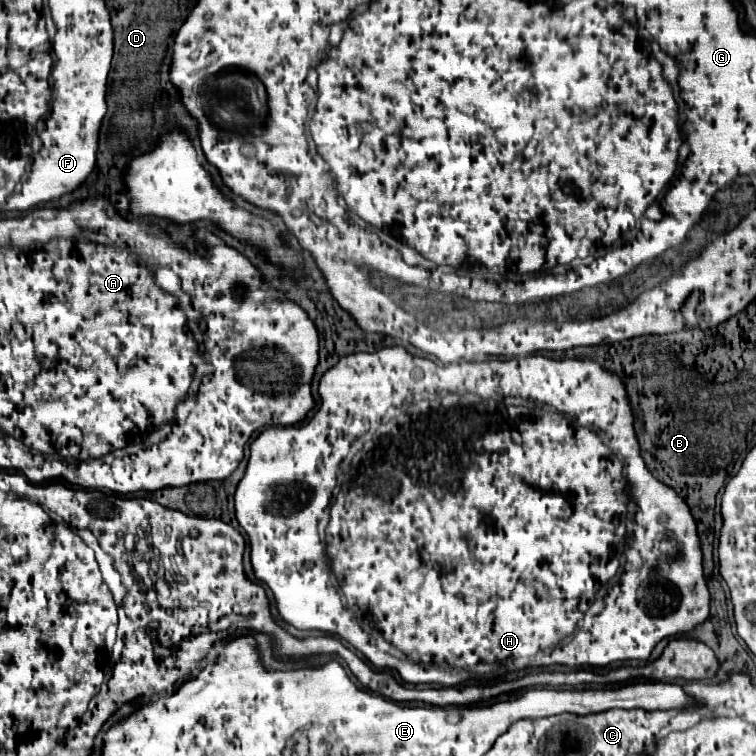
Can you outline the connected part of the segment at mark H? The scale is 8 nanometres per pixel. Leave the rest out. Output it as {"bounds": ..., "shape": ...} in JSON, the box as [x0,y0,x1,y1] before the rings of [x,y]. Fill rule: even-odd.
{"bounds":[235,346,709,686],"shape":[[[389,346],[389,348],[381,348],[381,350],[379,350],[379,352],[373,352],[373,354],[367,354],[367,352],[359,352],[359,354],[351,354],[351,356],[345,356],[345,358],[341,358],[341,360],[339,360],[339,362],[337,362],[337,366],[333,366],[333,368],[331,368],[331,370],[327,370],[327,372],[325,372],[325,374],[323,374],[323,378],[321,378],[321,386],[319,386],[319,394],[321,394],[321,408],[319,408],[319,410],[317,410],[317,412],[315,412],[315,414],[313,414],[313,418],[311,418],[311,420],[309,420],[309,422],[307,422],[307,424],[303,424],[303,426],[295,426],[295,428],[265,428],[265,430],[263,430],[263,432],[261,432],[261,434],[259,434],[259,436],[257,436],[257,438],[255,438],[255,440],[253,440],[253,444],[251,444],[251,446],[249,446],[249,448],[251,448],[251,456],[249,456],[249,464],[247,464],[247,472],[245,472],[245,476],[243,476],[243,480],[241,480],[241,482],[239,482],[239,486],[237,486],[237,492],[235,492],[235,510],[237,510],[237,520],[239,520],[239,524],[241,524],[241,528],[243,528],[243,530],[245,530],[245,532],[247,532],[247,536],[249,536],[249,542],[251,542],[251,564],[253,564],[253,570],[255,570],[255,576],[257,576],[257,578],[259,578],[259,580],[263,580],[263,582],[265,582],[265,584],[267,584],[267,586],[269,586],[269,588],[271,588],[271,590],[273,590],[273,594],[275,594],[275,600],[277,600],[277,608],[279,608],[279,614],[281,614],[281,616],[283,616],[283,620],[285,620],[285,622],[289,622],[289,624],[293,624],[293,626],[295,626],[295,628],[299,628],[299,630],[319,630],[319,632],[327,632],[327,634],[335,634],[335,636],[339,636],[339,638],[343,638],[343,640],[347,640],[347,642],[349,642],[349,644],[353,644],[353,646],[355,646],[355,648],[357,648],[357,650],[359,650],[359,652],[361,652],[361,654],[363,654],[363,656],[365,656],[365,658],[367,658],[367,660],[369,660],[369,662],[371,662],[371,664],[373,664],[373,666],[375,666],[375,668],[389,668],[389,670],[397,670],[397,672],[399,672],[399,676],[401,676],[401,678],[403,678],[403,680],[405,680],[405,682],[409,682],[409,684],[441,684],[441,686],[457,686],[457,684],[473,684],[473,682],[475,682],[475,680],[487,680],[487,678],[491,678],[491,676],[487,676],[487,674],[493,674],[493,676],[497,676],[497,674],[503,674],[503,672],[507,672],[507,666],[509,666],[509,668],[511,668],[511,664],[513,664],[513,668],[511,668],[511,670],[523,670],[523,668],[527,668],[527,666],[551,666],[551,664],[563,664],[563,666],[569,666],[569,668],[579,668],[579,666],[607,666],[607,664],[611,664],[611,662],[617,662],[617,660],[647,660],[647,658],[649,658],[649,654],[651,654],[651,650],[653,650],[653,648],[655,648],[655,644],[657,644],[657,642],[659,642],[659,640],[663,640],[663,638],[667,638],[667,636],[675,636],[675,634],[679,634],[679,632],[689,632],[689,630],[691,630],[691,628],[695,628],[695,626],[697,626],[697,624],[701,624],[701,622],[703,622],[703,620],[705,620],[705,618],[707,618],[707,616],[709,616],[709,590],[707,590],[707,584],[705,584],[705,580],[703,580],[703,566],[701,566],[701,560],[703,560],[703,556],[701,556],[701,544],[699,544],[699,538],[697,538],[697,528],[695,528],[695,520],[693,520],[693,518],[691,518],[691,512],[689,512],[689,508],[687,508],[687,504],[685,504],[685,502],[683,502],[683,500],[681,500],[681,498],[679,498],[679,496],[677,496],[677,494],[675,494],[675,490],[673,490],[673,488],[669,488],[669,486],[665,486],[665,484],[661,484],[661,482],[659,482],[659,480],[655,480],[655,478],[653,478],[653,476],[651,476],[651,474],[649,474],[649,470],[647,470],[647,468],[645,468],[645,463],[644,463],[644,460],[643,460],[643,458],[641,458],[641,454],[640,454],[640,448],[639,448],[639,444],[638,444],[638,441],[637,441],[637,440],[635,440],[635,432],[633,432],[633,414],[631,414],[631,408],[629,408],[629,400],[627,400],[627,394],[625,394],[625,386],[623,386],[623,382],[621,382],[621,380],[619,380],[619,378],[617,378],[617,376],[615,376],[615,374],[611,374],[611,372],[607,372],[607,370],[603,370],[603,368],[601,368],[601,366],[599,366],[599,364],[595,364],[595,362],[589,362],[589,360],[551,360],[551,358],[545,358],[545,356],[531,356],[531,358],[521,358],[521,360],[517,360],[517,358],[513,358],[513,360],[489,360],[489,362],[469,362],[469,364],[457,364],[457,366],[453,366],[453,368],[451,368],[451,366],[441,366],[441,364],[435,364],[435,362],[431,362],[431,360],[427,360],[427,358],[417,358],[417,356],[411,356],[411,354],[409,354],[409,352],[407,352],[407,350],[403,350],[403,348],[401,348],[401,346]],[[479,388],[489,388],[489,390],[495,390],[495,392],[497,392],[497,394],[498,394],[498,395],[499,395],[499,396],[500,396],[500,395],[501,395],[501,396],[503,396],[503,397],[506,397],[506,396],[511,396],[511,397],[513,397],[513,398],[525,398],[525,400],[527,400],[527,402],[528,402],[528,408],[525,408],[525,406],[523,406],[523,404],[507,404],[507,402],[497,402],[497,400],[493,400],[493,398],[481,398],[481,396],[477,396],[477,394],[467,394],[467,396],[465,396],[465,394],[466,394],[466,393],[467,393],[467,390],[479,390]],[[373,422],[377,422],[377,426],[375,426],[375,434],[373,434],[373,436],[367,436],[367,440],[365,440],[365,442],[363,442],[363,440],[361,440],[361,444],[359,444],[359,442],[357,442],[357,446],[355,446],[355,450],[353,450],[353,454],[351,454],[351,468],[353,468],[353,464],[355,464],[355,466],[357,466],[357,470],[355,470],[355,476],[353,476],[353,478],[351,478],[351,476],[349,476],[349,478],[339,478],[339,472],[341,472],[341,458],[345,458],[345,454],[349,454],[349,446],[353,446],[353,442],[355,442],[355,440],[357,440],[357,438],[359,438],[359,436],[361,436],[361,434],[365,434],[365,430],[369,430],[369,426],[371,426],[371,424],[373,424]],[[585,424],[593,424],[593,428],[595,428],[595,430],[597,430],[597,432],[599,432],[599,434],[603,434],[603,438],[605,438],[605,446],[603,446],[603,442],[601,442],[601,440],[599,440],[599,436],[597,436],[597,434],[595,434],[595,430],[591,430],[591,428],[589,428],[589,426],[585,426]],[[607,446],[609,446],[609,448],[611,448],[611,450],[613,450],[613,452],[619,452],[619,455],[620,455],[620,454],[621,454],[621,458],[622,458],[622,460],[623,460],[623,462],[621,462],[621,460],[617,460],[617,458],[613,458],[613,454],[611,454],[611,450],[609,450],[609,448],[607,448]],[[331,500],[333,500],[333,504],[329,504],[329,510],[331,510],[331,522],[329,522],[329,528],[327,528],[327,542],[324,542],[324,541],[321,541],[321,539],[320,539],[320,538],[319,538],[319,536],[318,536],[318,533],[317,533],[317,530],[318,530],[318,524],[319,524],[319,522],[320,522],[320,518],[321,518],[321,508],[322,508],[322,507],[321,507],[321,506],[322,506],[322,505],[324,505],[324,508],[325,508],[325,509],[327,509],[327,505],[328,505],[328,504],[327,504],[327,503],[328,503],[328,502],[331,502]],[[625,510],[627,510],[627,512],[626,512],[626,515],[625,515],[625,516],[626,516],[626,518],[627,518],[627,520],[628,520],[628,521],[629,521],[629,522],[631,522],[631,523],[626,523],[626,526],[627,526],[627,528],[625,528],[625,522],[623,522],[623,520],[621,520],[621,522],[615,522],[615,518],[619,518],[619,516],[623,516],[623,514],[625,514]],[[661,514],[663,514],[663,516],[665,516],[665,520],[659,520],[659,516],[661,516]],[[675,540],[677,540],[677,544],[679,544],[679,548],[681,548],[681,556],[677,556],[677,558],[675,558],[675,556],[673,556],[673,554],[671,554],[671,546],[675,546]],[[623,550],[625,550],[625,558],[629,558],[629,552],[631,552],[631,554],[633,554],[633,558],[631,558],[631,560],[629,560],[629,566],[625,566],[625,574],[621,574],[621,578],[617,578],[617,580],[615,580],[615,584],[613,584],[613,576],[619,576],[619,574],[617,574],[617,572],[619,572],[619,554],[623,554]],[[665,556],[667,556],[667,558],[669,558],[669,566],[667,566],[667,568],[663,568],[663,566],[661,566],[661,560],[665,560]],[[601,588],[602,588],[602,589],[603,589],[603,590],[604,590],[604,591],[605,591],[605,593],[606,593],[606,594],[605,594],[605,597],[604,597],[604,599],[603,599],[603,600],[600,600],[600,599],[598,599],[598,594],[597,594],[597,592],[599,592],[599,590],[601,590]]]}

